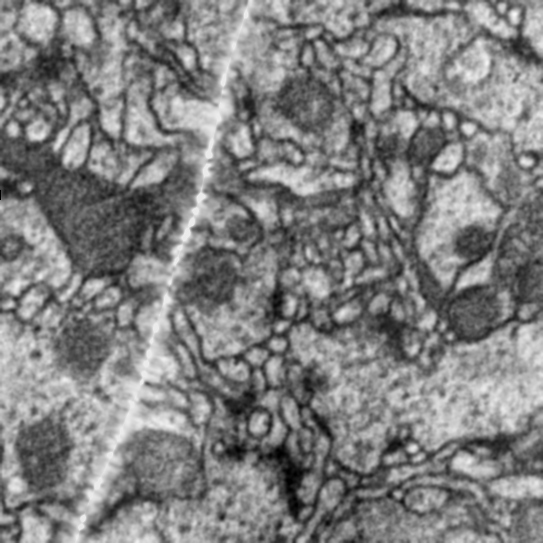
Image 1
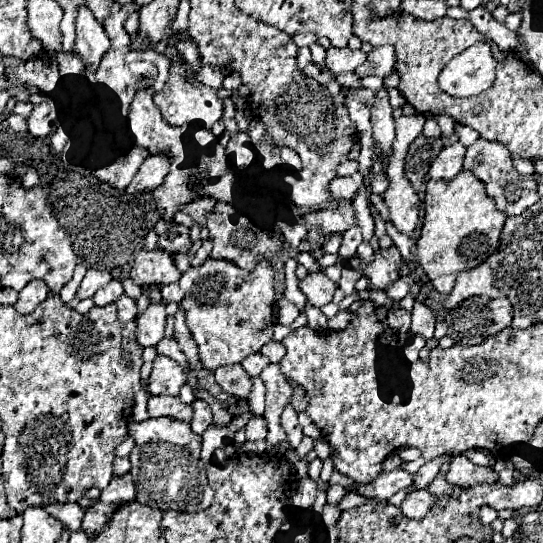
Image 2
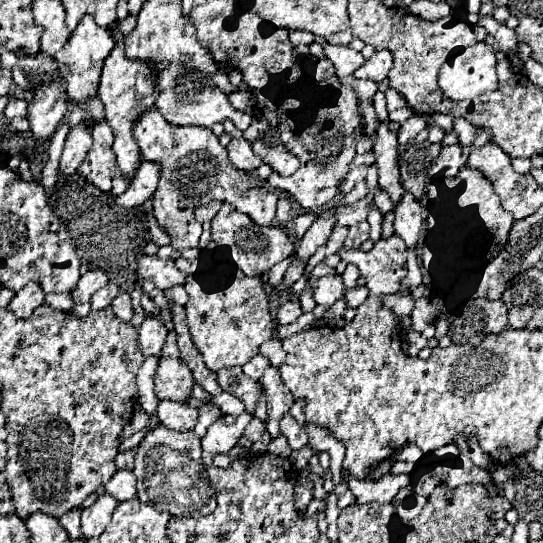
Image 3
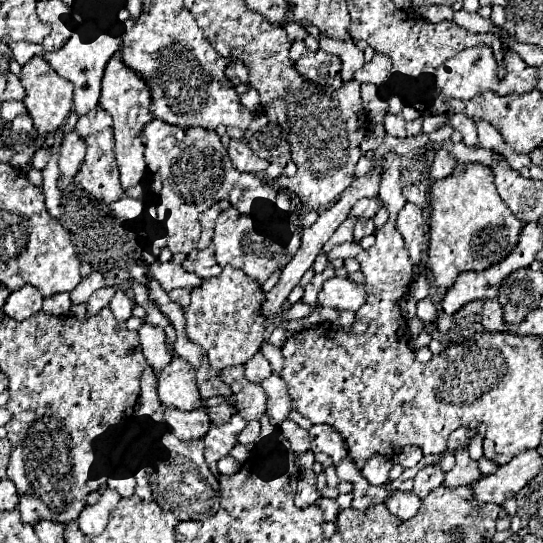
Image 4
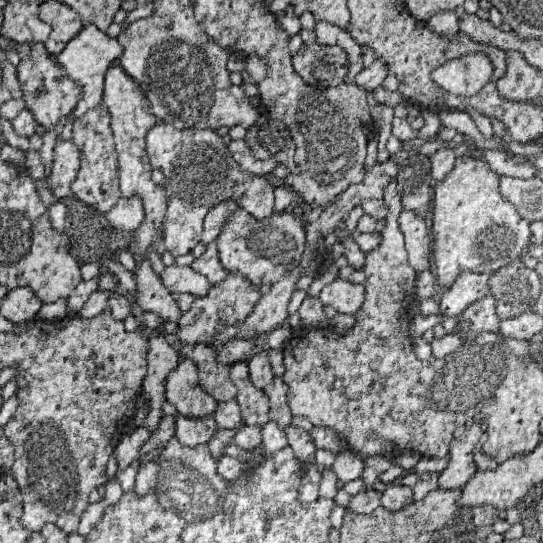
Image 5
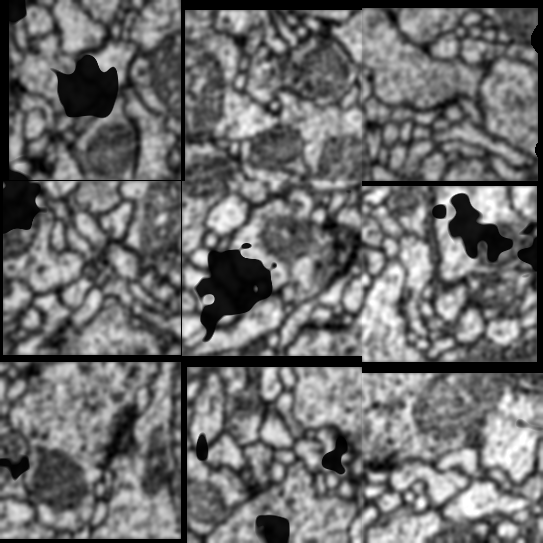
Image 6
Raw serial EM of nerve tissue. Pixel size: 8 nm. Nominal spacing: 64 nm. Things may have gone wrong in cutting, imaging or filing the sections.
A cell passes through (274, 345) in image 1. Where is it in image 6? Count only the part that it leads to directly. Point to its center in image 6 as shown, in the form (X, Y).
(288, 378)

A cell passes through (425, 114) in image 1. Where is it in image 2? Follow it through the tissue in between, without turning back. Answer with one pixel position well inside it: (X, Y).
(432, 130)

